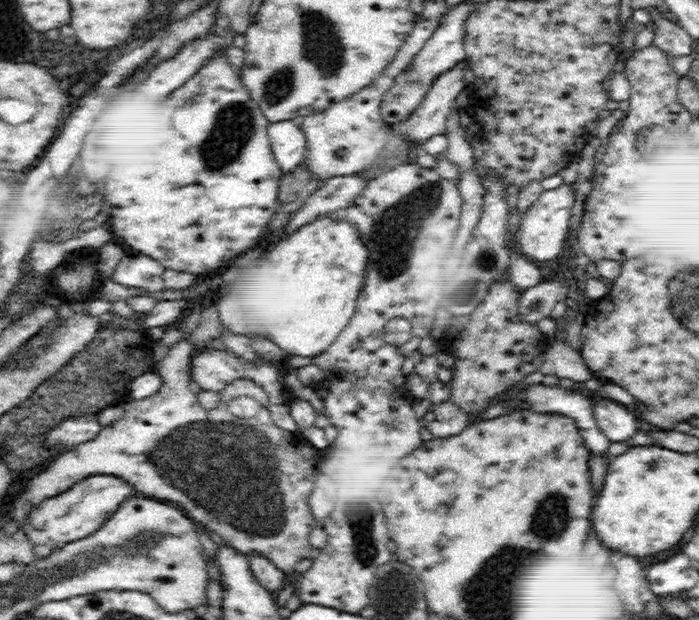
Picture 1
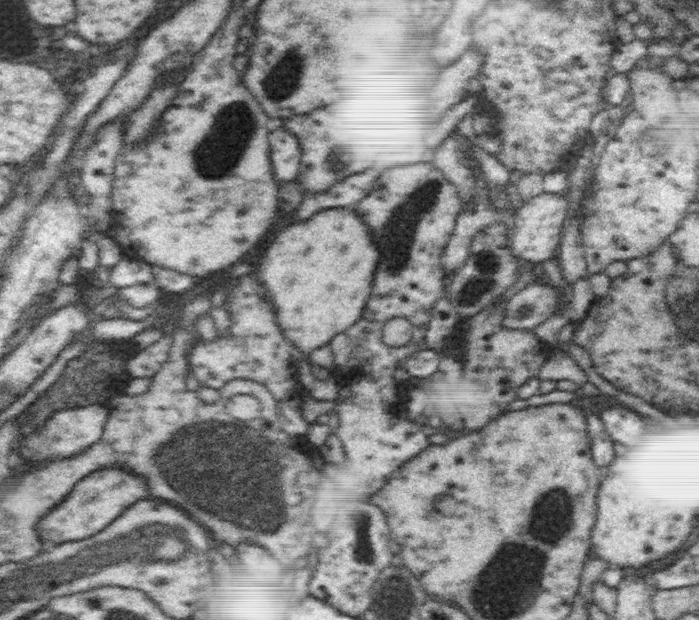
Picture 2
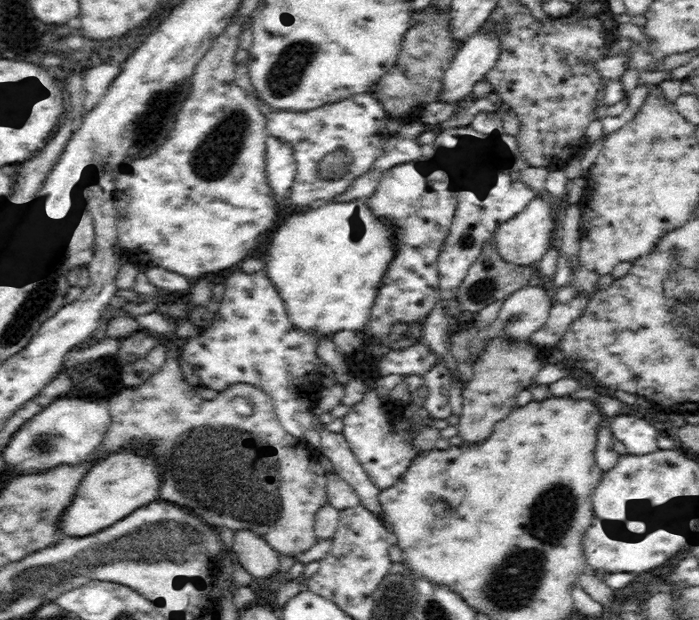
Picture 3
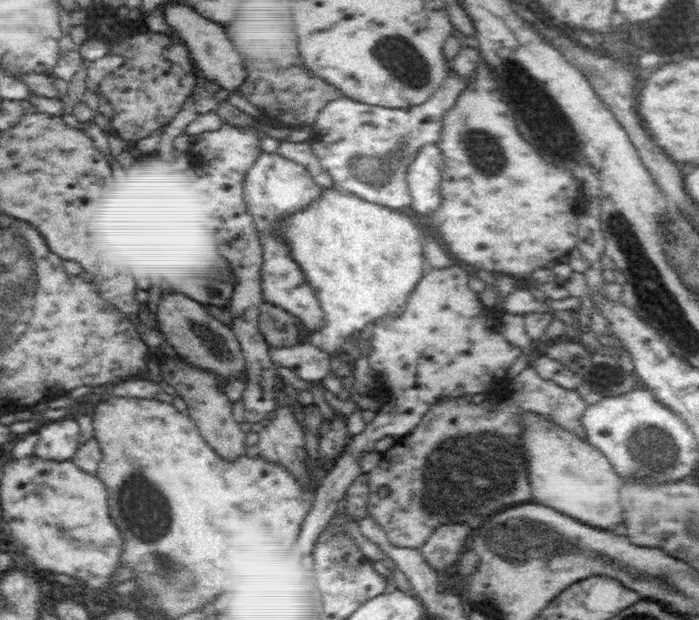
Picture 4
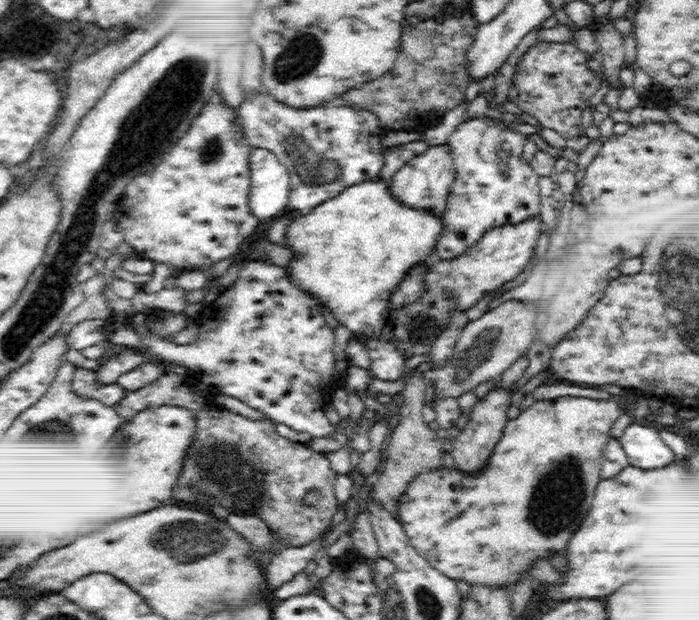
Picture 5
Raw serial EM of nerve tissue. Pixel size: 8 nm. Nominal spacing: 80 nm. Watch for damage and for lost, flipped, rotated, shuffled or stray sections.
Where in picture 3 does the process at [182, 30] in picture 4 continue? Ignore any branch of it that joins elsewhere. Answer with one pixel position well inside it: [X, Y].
[479, 53]

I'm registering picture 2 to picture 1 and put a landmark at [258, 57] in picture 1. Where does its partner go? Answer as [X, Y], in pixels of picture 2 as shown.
[258, 57]

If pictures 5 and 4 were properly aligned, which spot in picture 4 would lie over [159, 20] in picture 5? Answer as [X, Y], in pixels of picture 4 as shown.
[539, 20]

